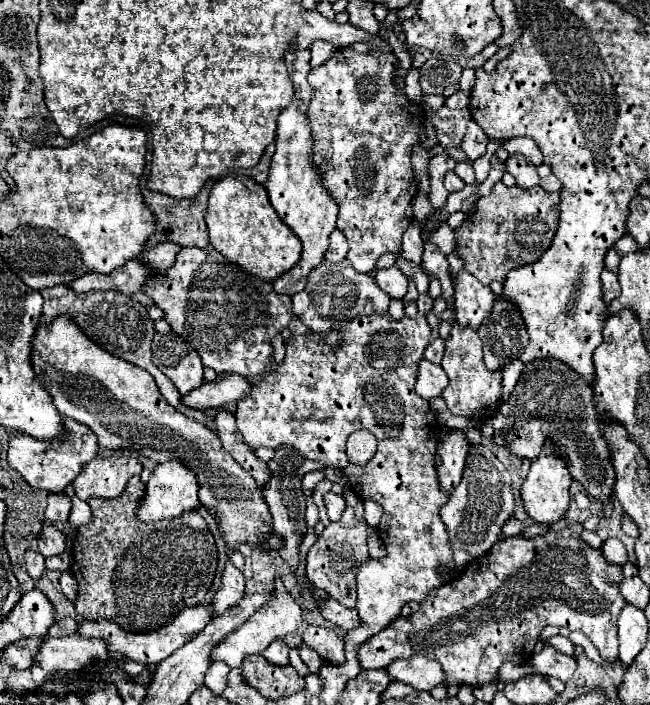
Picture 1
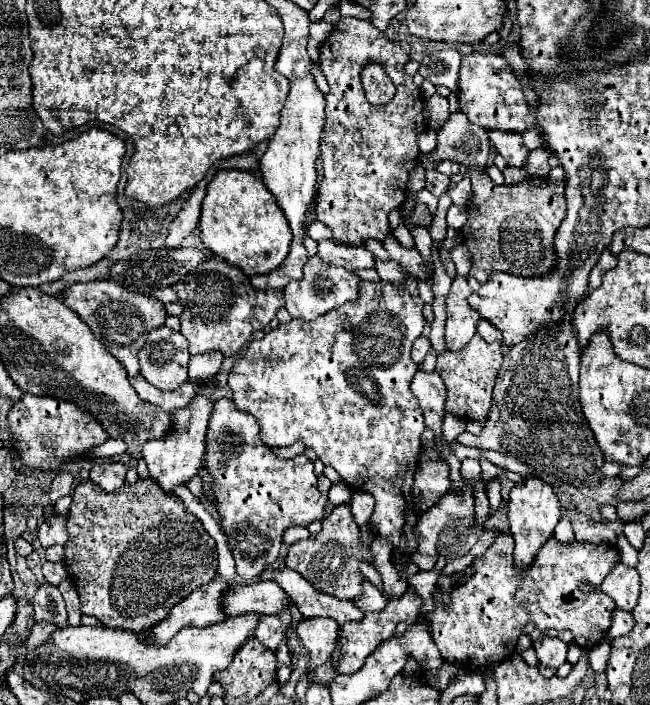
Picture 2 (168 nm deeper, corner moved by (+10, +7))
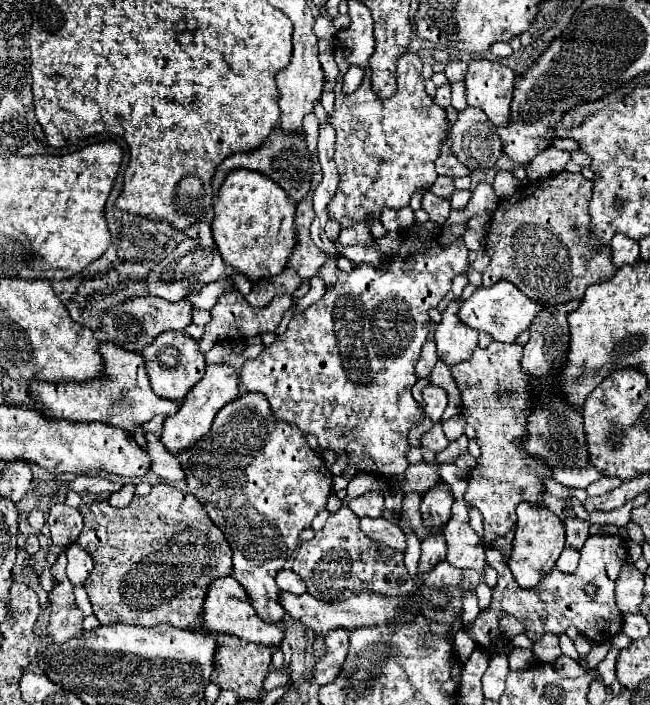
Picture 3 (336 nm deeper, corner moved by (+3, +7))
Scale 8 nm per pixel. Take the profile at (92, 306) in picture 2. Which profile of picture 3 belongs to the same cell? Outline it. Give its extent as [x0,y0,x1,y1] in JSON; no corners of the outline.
[103,297,193,351]

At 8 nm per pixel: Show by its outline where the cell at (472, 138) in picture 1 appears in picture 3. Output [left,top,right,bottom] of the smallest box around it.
[483,171,619,307]

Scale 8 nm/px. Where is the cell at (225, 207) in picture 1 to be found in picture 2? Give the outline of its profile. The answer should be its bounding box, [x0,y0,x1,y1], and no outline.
[200,169,292,277]

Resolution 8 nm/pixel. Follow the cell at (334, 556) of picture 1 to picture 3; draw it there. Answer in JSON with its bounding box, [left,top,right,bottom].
[293,507,413,601]

